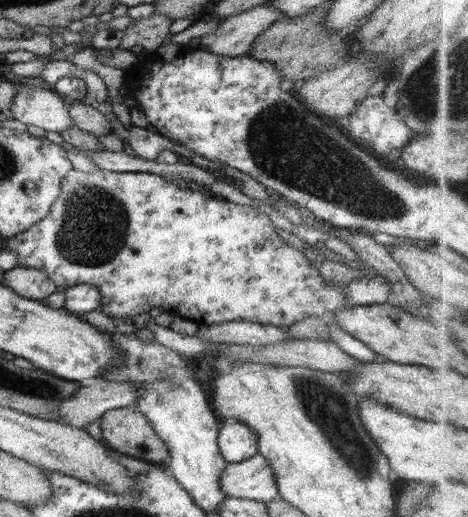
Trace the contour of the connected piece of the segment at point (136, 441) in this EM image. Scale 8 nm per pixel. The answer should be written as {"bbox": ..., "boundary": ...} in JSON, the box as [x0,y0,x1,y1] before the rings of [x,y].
{"bbox":[101,407,169,465],"boundary":[[[133,407],[106,412],[101,417],[101,430],[104,443],[121,454],[159,465],[169,460],[168,447]]]}

